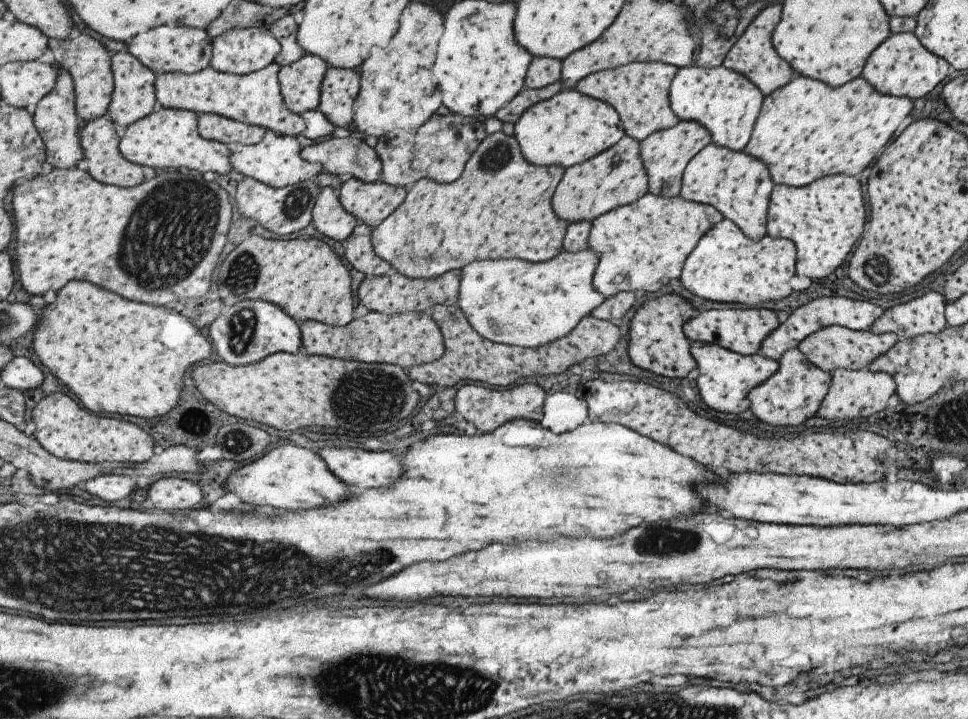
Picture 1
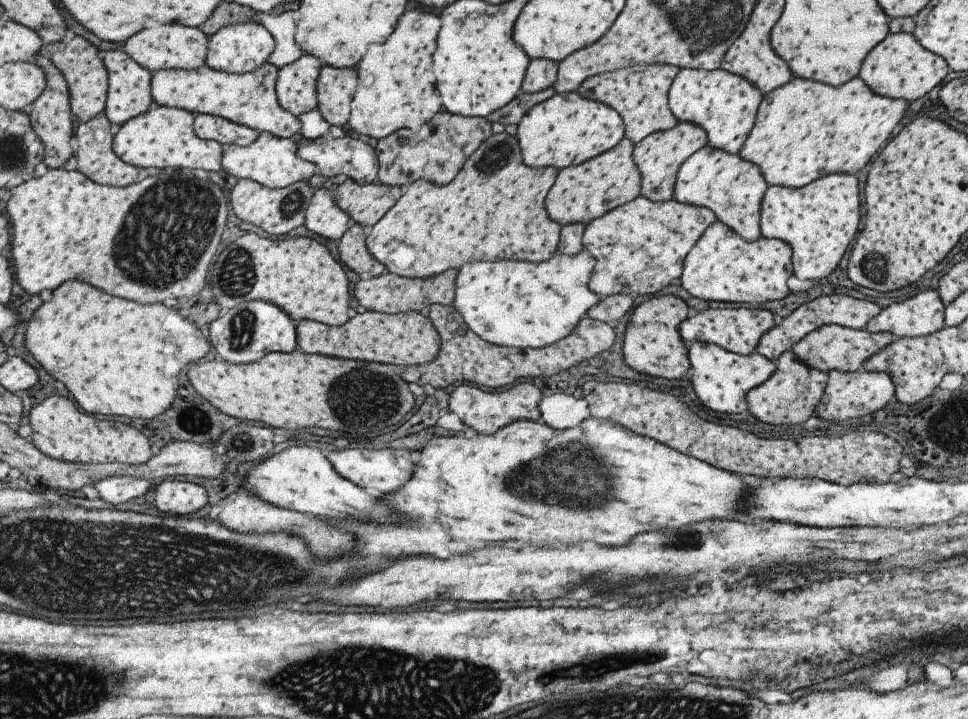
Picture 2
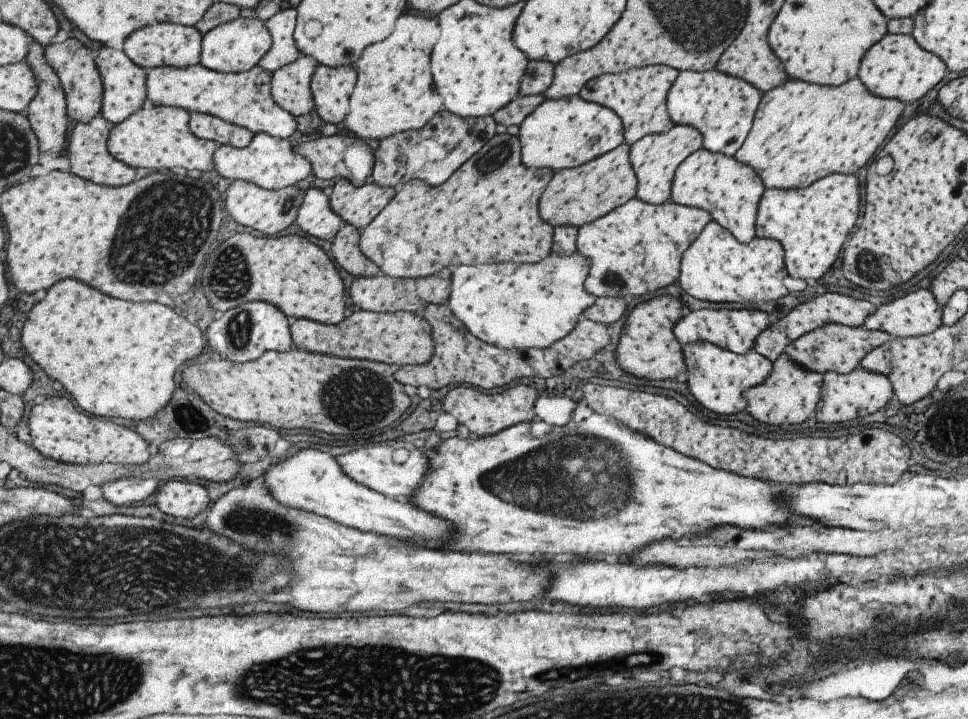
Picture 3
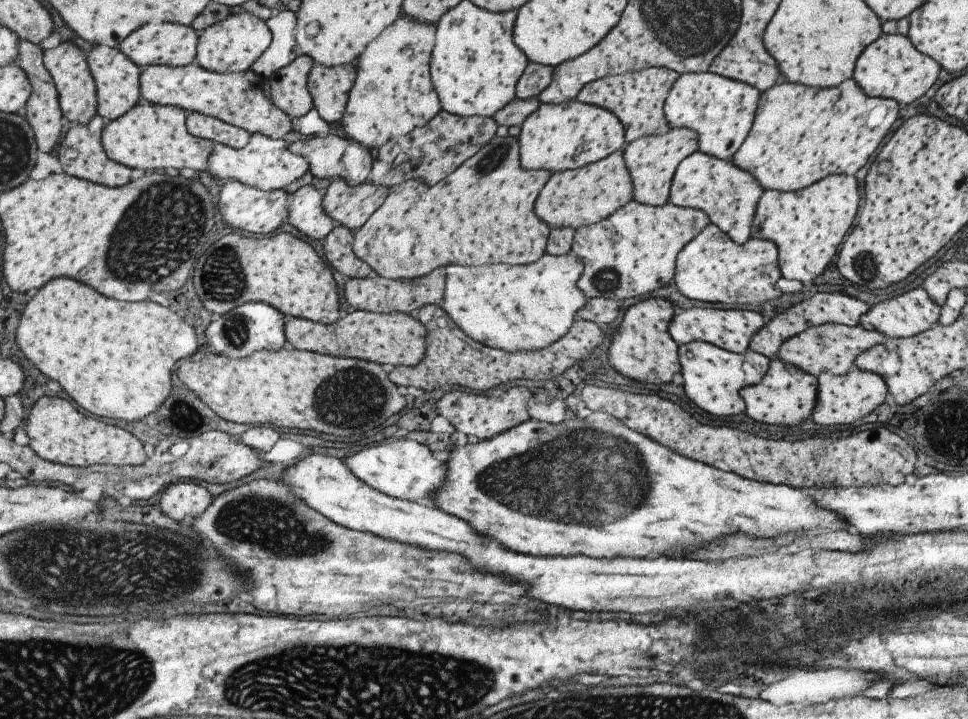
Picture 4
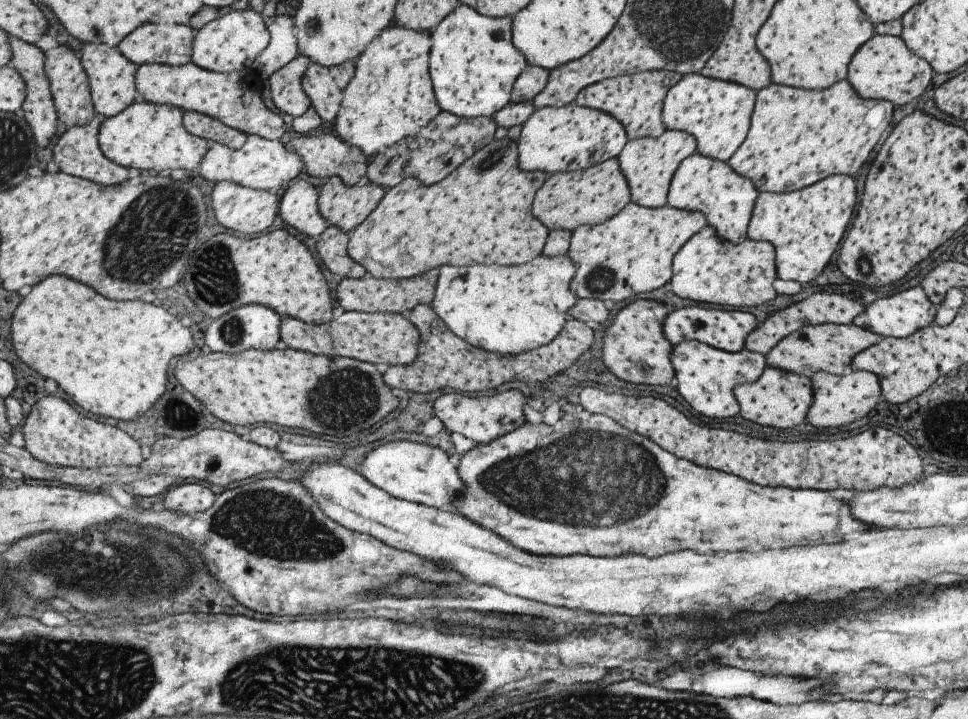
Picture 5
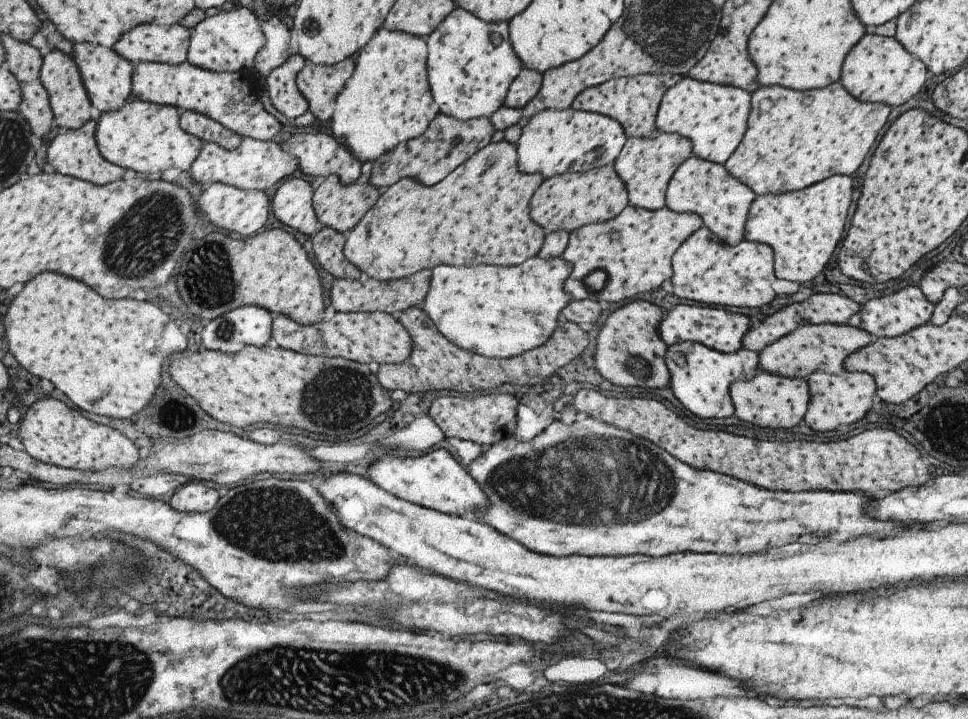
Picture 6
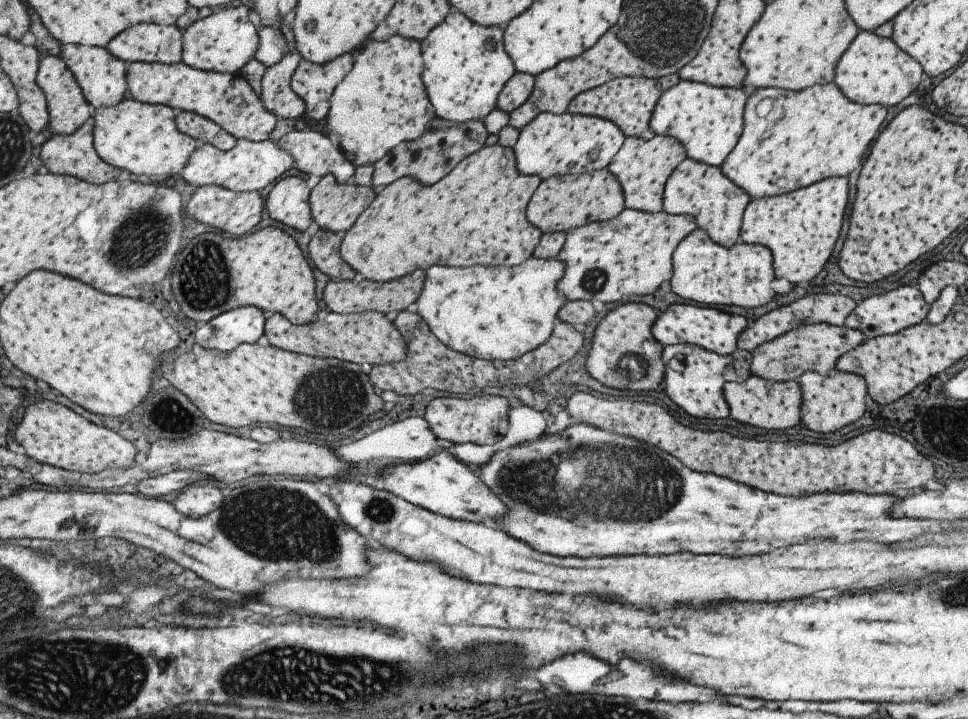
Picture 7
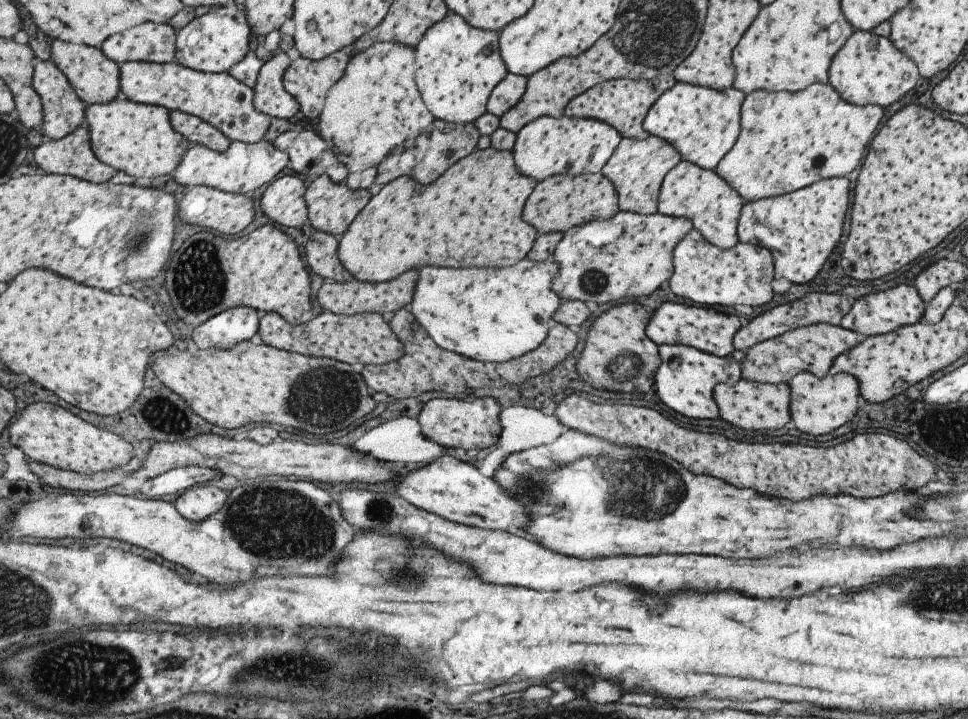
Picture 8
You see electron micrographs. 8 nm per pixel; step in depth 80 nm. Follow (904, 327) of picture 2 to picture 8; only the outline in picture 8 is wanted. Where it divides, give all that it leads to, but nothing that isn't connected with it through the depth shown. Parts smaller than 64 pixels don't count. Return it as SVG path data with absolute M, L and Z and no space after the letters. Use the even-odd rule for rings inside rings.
M905 284L893 286L887 290L864 295L851 301L851 308L840 319L839 326L854 330L860 338L890 333L905 325L912 325L920 320L925 310L925 303L919 298L915 287Z

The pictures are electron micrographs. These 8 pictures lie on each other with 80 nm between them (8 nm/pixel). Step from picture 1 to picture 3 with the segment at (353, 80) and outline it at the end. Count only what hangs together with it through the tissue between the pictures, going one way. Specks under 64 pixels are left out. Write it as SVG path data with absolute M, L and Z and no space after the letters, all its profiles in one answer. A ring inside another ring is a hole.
M353 66L315 67L310 80L313 110L324 123L341 124L348 109L348 98L356 83Z

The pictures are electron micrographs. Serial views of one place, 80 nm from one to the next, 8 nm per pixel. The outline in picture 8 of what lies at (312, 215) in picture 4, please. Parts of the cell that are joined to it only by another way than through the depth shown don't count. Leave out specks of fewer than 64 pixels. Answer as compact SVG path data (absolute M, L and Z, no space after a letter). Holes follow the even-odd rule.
M283 175L281 178L275 178L262 193L261 199L259 200L260 209L275 224L300 227L307 220L307 209L303 198L305 189L303 181L296 176Z

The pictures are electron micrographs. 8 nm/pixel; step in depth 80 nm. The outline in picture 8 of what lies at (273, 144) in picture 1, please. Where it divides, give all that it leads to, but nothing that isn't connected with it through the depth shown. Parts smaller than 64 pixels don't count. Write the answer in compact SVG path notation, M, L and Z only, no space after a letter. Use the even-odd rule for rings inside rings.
M261 139L254 143L231 141L223 151L214 151L203 145L190 144L186 154L171 176L175 182L190 188L205 185L228 193L249 195L253 190L269 184L277 174L289 166L287 153Z

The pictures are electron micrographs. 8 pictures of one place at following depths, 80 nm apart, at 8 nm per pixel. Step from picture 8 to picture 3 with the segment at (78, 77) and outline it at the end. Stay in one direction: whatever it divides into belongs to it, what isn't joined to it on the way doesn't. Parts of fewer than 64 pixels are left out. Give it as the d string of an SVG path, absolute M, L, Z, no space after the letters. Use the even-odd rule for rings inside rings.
M103 47L96 52L96 63L104 82L104 101L101 114L107 120L116 126L150 104L147 86L149 70L133 62L124 50Z

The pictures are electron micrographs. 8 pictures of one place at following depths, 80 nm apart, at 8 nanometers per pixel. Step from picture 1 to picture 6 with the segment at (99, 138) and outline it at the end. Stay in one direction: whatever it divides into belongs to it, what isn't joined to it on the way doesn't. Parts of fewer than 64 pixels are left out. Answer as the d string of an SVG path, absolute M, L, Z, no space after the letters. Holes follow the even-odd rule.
M97 116L91 119L85 126L82 126L78 129L68 129L68 130L58 130L58 133L55 138L53 138L49 148L47 148L47 163L46 166L51 164L51 166L56 168L57 173L63 173L64 175L71 175L83 180L91 180L92 183L98 185L106 185L118 180L121 180L127 170L125 167L116 165L111 161L108 161L103 153L99 150L98 147L98 118Z

